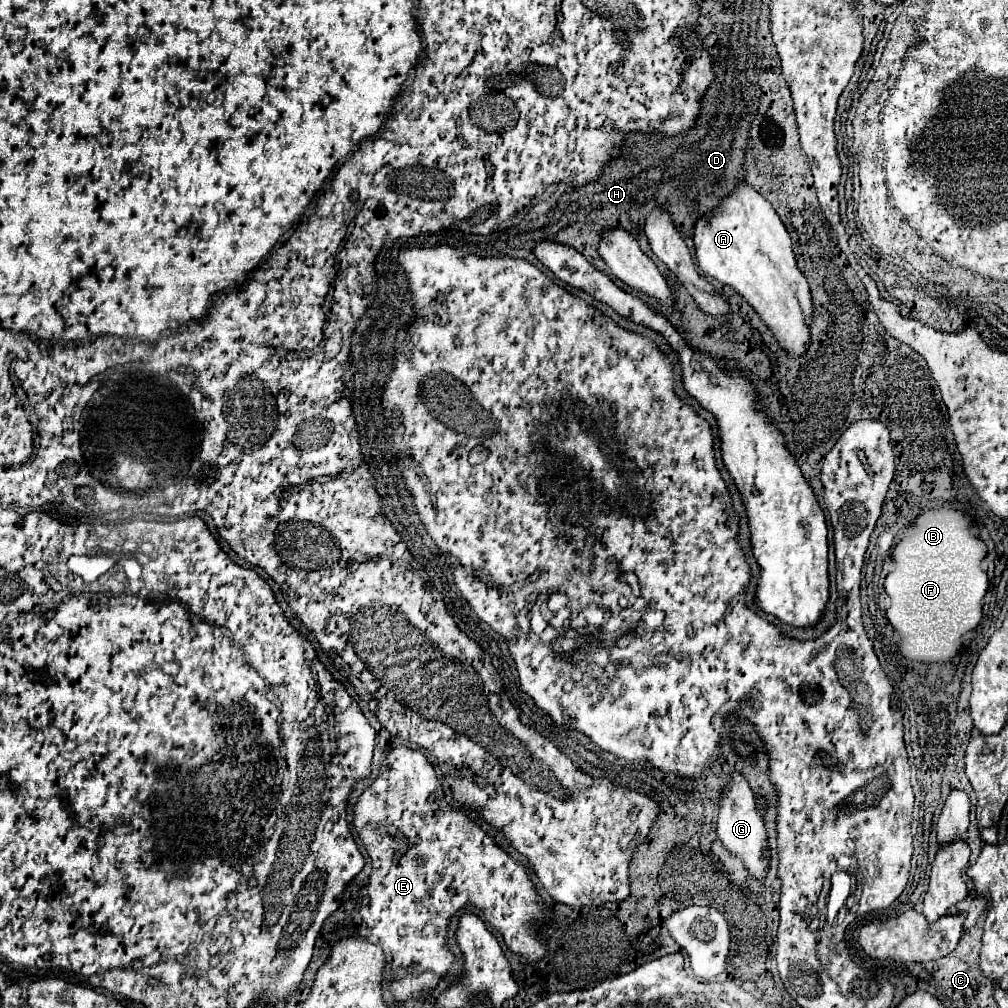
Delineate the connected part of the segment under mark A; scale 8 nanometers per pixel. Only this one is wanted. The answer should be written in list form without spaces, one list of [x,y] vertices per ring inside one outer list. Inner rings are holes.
[[[741,183],[731,197],[721,201],[721,207],[711,219],[703,217],[697,221],[695,253],[699,269],[723,285],[733,287],[753,307],[791,359],[807,353],[813,317],[809,283],[797,267],[785,225],[763,195],[751,185]]]

